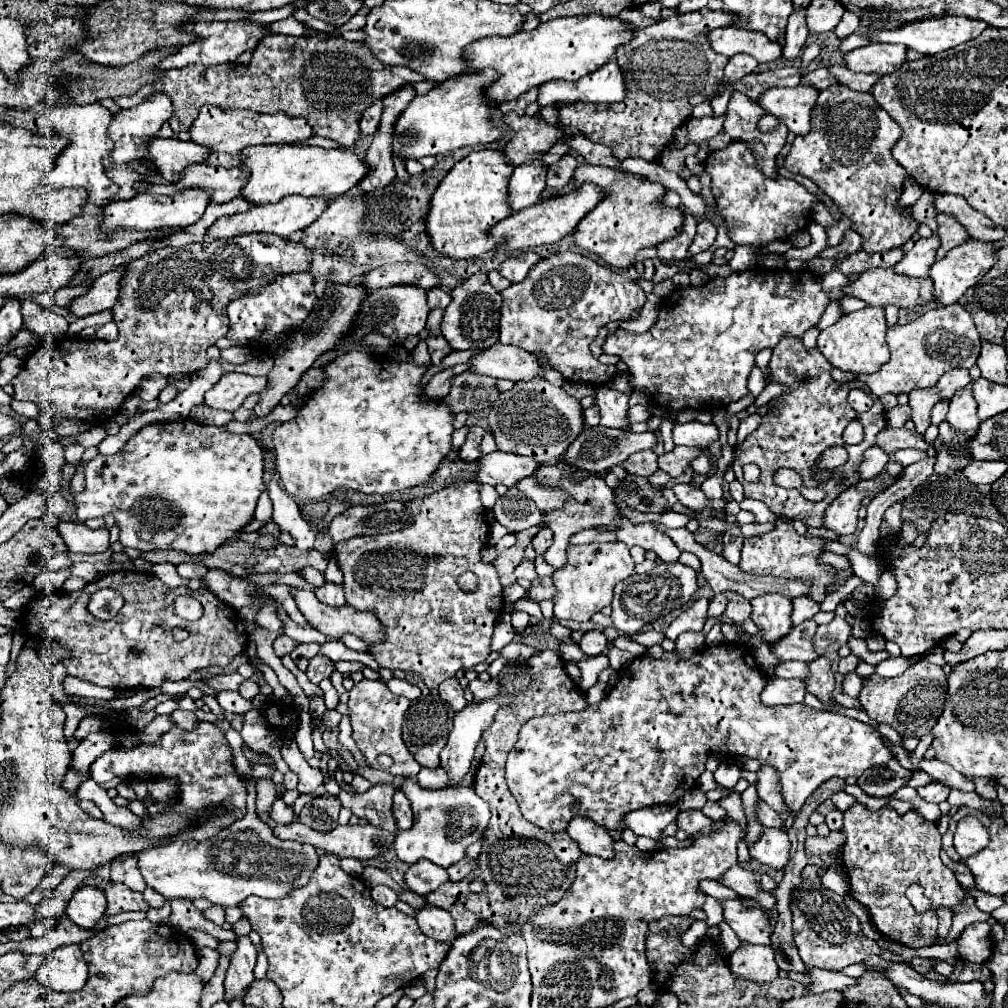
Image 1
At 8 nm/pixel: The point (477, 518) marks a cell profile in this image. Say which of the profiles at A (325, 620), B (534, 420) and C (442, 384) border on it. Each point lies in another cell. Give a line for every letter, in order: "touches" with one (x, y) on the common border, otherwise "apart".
A: touches (375, 616)
B: apart
C: apart

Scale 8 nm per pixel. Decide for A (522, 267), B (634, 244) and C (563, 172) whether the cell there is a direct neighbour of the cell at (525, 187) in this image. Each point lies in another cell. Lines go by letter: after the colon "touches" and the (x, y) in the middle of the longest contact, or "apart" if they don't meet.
A: apart
B: touches (541, 194)
C: touches (546, 176)

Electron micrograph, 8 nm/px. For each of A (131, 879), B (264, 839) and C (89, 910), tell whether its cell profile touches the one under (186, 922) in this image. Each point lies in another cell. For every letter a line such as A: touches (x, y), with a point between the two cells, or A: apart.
A: apart
B: touches (182, 898)
C: apart

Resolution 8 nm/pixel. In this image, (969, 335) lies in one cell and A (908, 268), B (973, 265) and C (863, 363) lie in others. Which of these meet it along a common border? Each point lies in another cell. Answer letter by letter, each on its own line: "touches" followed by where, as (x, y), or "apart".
A: apart
B: touches (947, 305)
C: touches (889, 352)

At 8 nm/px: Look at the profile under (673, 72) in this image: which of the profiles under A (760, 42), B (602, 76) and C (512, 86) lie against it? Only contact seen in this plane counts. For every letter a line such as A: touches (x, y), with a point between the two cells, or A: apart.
A: touches (711, 45)
B: touches (612, 102)
C: touches (625, 43)

